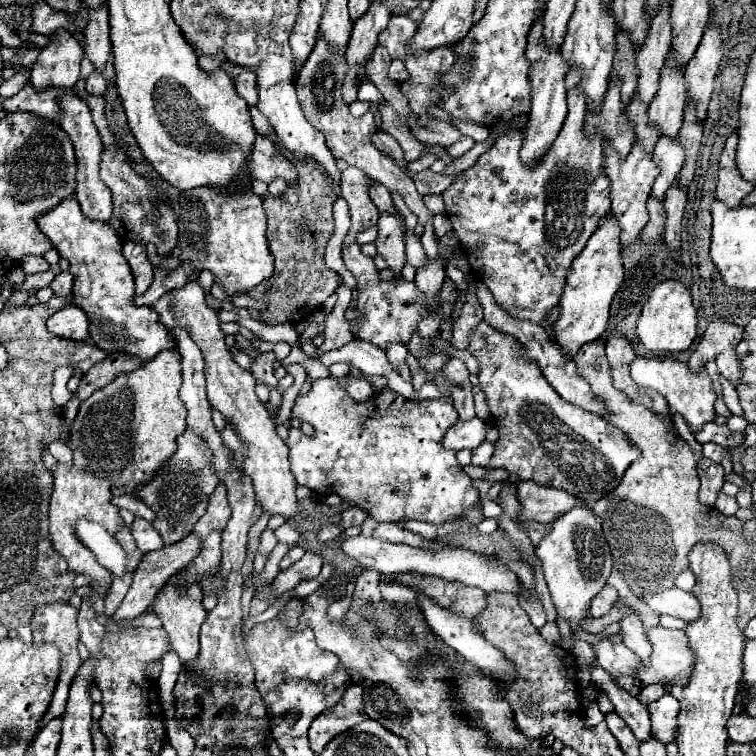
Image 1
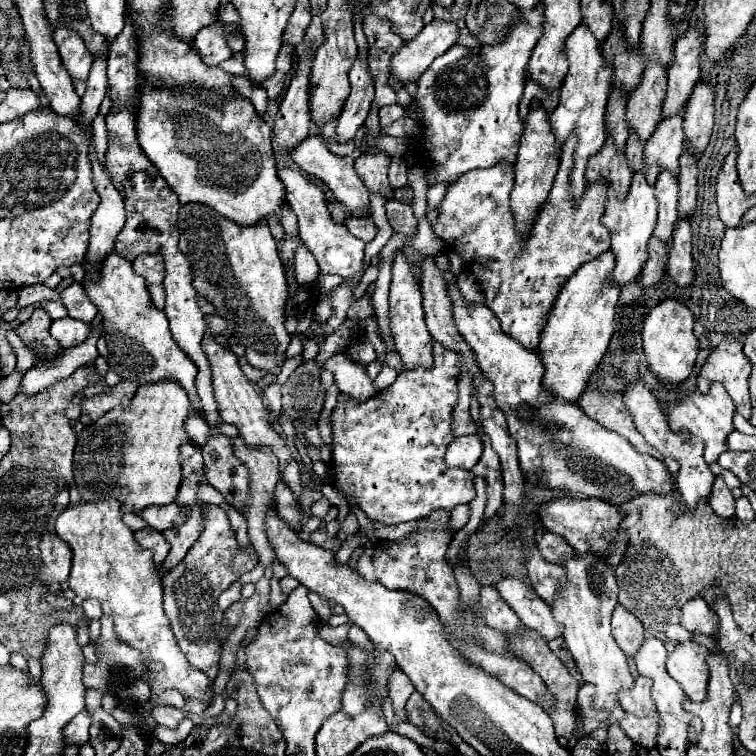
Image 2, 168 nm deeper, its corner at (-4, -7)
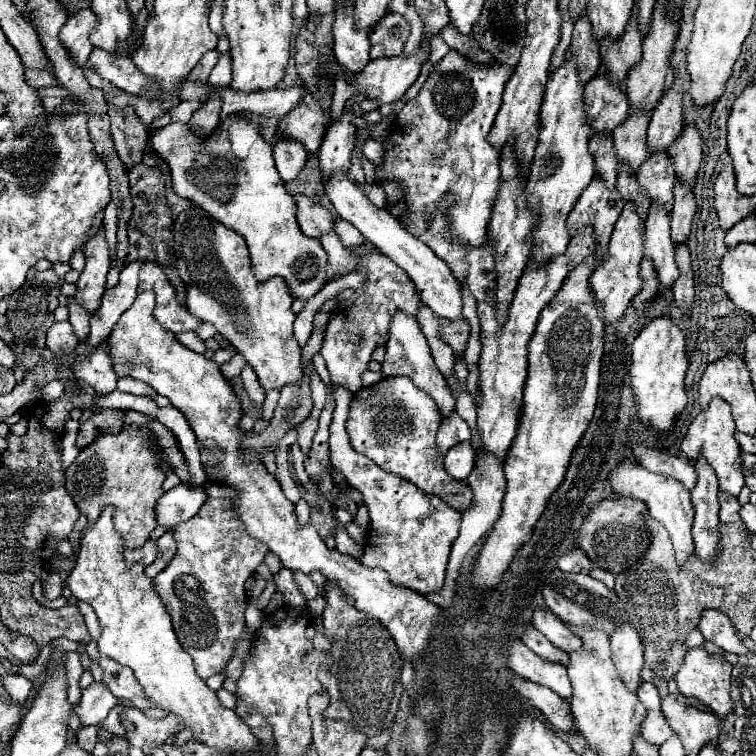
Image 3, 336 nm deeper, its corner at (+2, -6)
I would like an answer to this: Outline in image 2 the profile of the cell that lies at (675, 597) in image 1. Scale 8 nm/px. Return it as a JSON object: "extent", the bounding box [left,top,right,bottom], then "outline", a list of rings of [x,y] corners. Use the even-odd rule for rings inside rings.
{"extent":[680,597,718,635],"outline":[[[702,597],[690,599],[680,609],[680,625],[692,633],[714,635],[716,623],[718,623],[718,617],[714,615],[714,611],[708,607],[708,603]]]}

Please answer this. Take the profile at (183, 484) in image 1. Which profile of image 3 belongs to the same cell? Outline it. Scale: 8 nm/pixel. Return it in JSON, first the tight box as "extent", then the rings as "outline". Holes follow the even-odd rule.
{"extent":[144,534,176,578],"outline":[[[172,534],[160,536],[160,538],[156,540],[156,546],[158,546],[158,558],[154,560],[152,566],[148,566],[148,568],[144,570],[144,574],[146,574],[148,578],[154,578],[160,570],[164,570],[164,568],[168,566],[168,562],[170,562],[170,560],[174,558],[174,554],[176,554],[176,542],[174,542]]]}

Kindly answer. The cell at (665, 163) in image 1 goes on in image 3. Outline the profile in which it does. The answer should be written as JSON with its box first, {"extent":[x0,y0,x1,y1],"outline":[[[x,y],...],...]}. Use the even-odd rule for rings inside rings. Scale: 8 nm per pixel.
{"extent":[644,204,678,290],"outline":[[[652,204],[648,220],[646,220],[646,242],[644,242],[644,258],[654,262],[660,286],[666,290],[678,278],[678,268],[674,262],[674,242],[670,238],[670,214]]]}

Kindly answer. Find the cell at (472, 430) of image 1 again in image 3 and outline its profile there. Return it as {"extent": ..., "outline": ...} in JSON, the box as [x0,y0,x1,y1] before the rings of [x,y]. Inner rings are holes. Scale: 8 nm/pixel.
{"extent":[444,442,474,482],"outline":[[[460,442],[444,458],[444,470],[454,480],[466,482],[472,468],[474,468],[474,450],[472,450],[470,442]]]}

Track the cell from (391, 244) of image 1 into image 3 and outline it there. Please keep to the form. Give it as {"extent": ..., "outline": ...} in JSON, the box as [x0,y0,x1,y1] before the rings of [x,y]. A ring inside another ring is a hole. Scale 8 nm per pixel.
{"extent":[382,312,454,420],"outline":[[[396,312],[390,324],[390,338],[386,342],[386,358],[382,362],[382,374],[384,376],[408,376],[418,388],[428,392],[434,402],[440,408],[442,420],[448,418],[454,412],[454,394],[450,394],[450,388],[446,386],[446,380],[442,378],[442,372],[434,366],[430,346],[426,342],[426,336],[422,334],[418,322],[412,316],[406,316],[404,312]]]}

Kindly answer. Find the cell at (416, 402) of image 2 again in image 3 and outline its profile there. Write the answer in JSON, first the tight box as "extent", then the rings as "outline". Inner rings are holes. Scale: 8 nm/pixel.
{"extent":[346,376,466,494],"outline":[[[394,376],[354,394],[346,432],[350,434],[350,444],[356,452],[372,458],[382,470],[414,482],[424,494],[460,494],[466,484],[452,480],[444,472],[444,458],[436,446],[440,422],[442,418],[436,402],[424,390],[418,390],[410,378]]]}

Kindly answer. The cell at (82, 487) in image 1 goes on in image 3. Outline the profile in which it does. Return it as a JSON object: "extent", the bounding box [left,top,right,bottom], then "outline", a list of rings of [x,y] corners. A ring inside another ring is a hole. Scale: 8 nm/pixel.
{"extent":[66,506,260,754],"outline":[[[106,506],[96,524],[82,530],[78,562],[66,578],[66,586],[72,594],[82,602],[88,602],[98,616],[102,628],[98,638],[100,654],[130,666],[144,694],[156,706],[178,716],[180,722],[192,732],[192,740],[224,754],[258,752],[260,744],[250,728],[234,710],[226,710],[218,702],[216,692],[210,690],[202,678],[198,678],[192,658],[176,640],[164,602],[154,592],[152,580],[144,576],[144,566],[126,566],[122,538],[112,526],[112,510],[112,506]]]}

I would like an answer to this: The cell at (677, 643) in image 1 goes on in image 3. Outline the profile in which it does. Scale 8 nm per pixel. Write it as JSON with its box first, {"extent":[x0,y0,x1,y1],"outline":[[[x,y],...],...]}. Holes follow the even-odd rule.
{"extent":[676,648,734,718],"outline":[[[692,648],[688,650],[680,672],[676,674],[676,684],[684,696],[700,700],[702,704],[710,706],[716,716],[724,718],[734,712],[734,704],[730,700],[730,676],[732,676],[732,666],[726,662],[724,656],[708,654],[704,648]]]}

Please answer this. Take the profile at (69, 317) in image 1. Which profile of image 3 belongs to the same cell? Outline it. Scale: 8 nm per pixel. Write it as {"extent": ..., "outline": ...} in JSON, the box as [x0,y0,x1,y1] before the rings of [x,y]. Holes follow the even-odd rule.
{"extent":[46,322,78,356],"outline":[[[56,322],[50,330],[48,330],[48,340],[46,346],[52,354],[56,356],[70,356],[74,352],[74,348],[78,346],[78,338],[70,326],[70,322]]]}

